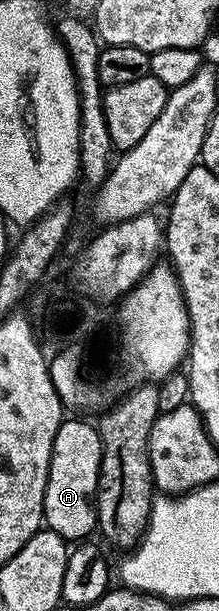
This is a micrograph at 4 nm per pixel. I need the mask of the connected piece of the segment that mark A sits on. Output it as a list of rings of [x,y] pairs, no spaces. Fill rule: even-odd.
[[[68,417],[61,423],[58,433],[54,437],[54,449],[52,450],[52,456],[50,457],[50,469],[48,470],[48,480],[46,481],[46,497],[44,498],[44,522],[47,530],[57,531],[65,541],[73,541],[72,539],[80,539],[76,541],[84,541],[91,531],[97,530],[98,524],[96,521],[96,491],[98,490],[98,477],[100,476],[100,466],[102,465],[102,453],[104,452],[104,446],[100,440],[99,430],[95,426],[92,427],[88,423],[83,423],[83,418],[80,417]]]

